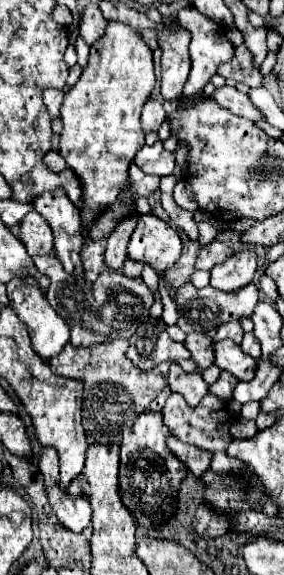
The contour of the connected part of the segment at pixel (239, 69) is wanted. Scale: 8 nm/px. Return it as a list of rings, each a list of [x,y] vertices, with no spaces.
[[[237,46],[235,48],[235,54],[229,62],[221,64],[219,66],[219,74],[225,78],[225,80],[235,80],[235,82],[243,82],[247,86],[261,86],[261,74],[259,74],[259,68],[253,66],[251,62],[251,54],[245,46]]]

